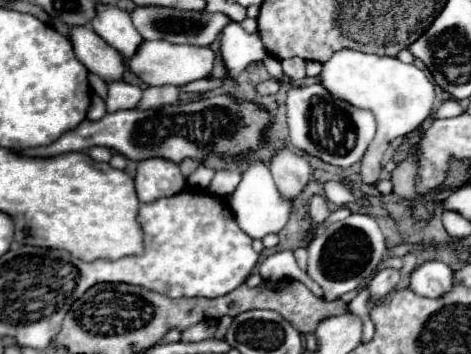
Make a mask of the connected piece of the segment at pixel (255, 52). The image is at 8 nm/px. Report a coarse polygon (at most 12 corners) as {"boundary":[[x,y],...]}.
{"boundary":[[241,24],[221,34],[221,56],[235,78],[267,50]]}

